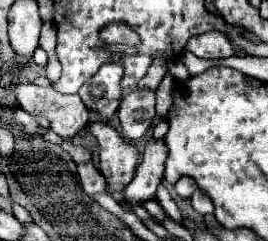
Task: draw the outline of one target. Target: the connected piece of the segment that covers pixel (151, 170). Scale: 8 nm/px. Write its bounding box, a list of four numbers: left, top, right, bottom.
[124,139,168,203]

